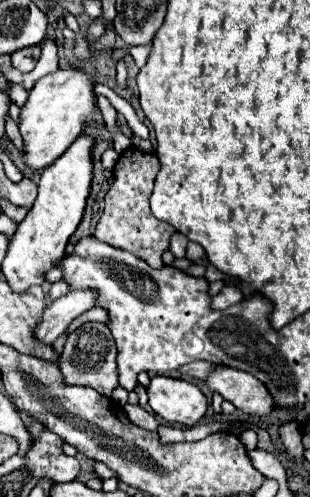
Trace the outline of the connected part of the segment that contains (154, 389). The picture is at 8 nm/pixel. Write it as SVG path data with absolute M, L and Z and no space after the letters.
M166 376L152 378L148 386L148 404L156 416L184 426L198 424L208 408L208 402L198 386Z

